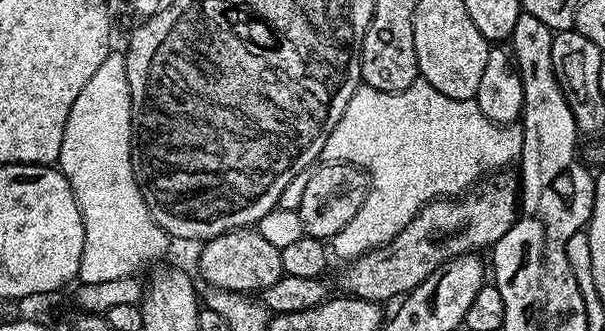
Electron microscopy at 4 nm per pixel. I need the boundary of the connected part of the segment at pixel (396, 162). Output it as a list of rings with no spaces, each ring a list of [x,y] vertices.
[[[417,81],[401,91],[383,91],[373,87],[359,86],[346,105],[346,113],[338,117],[338,125],[330,129],[326,145],[322,145],[320,159],[324,163],[348,163],[362,168],[368,173],[370,186],[362,209],[354,213],[350,225],[346,225],[330,240],[333,256],[341,255],[344,261],[362,257],[367,251],[384,247],[416,214],[434,199],[459,197],[476,186],[489,173],[495,173],[515,164],[522,149],[523,126],[519,122],[492,123],[482,109],[478,109],[475,99],[455,99],[438,93],[434,85]]]

